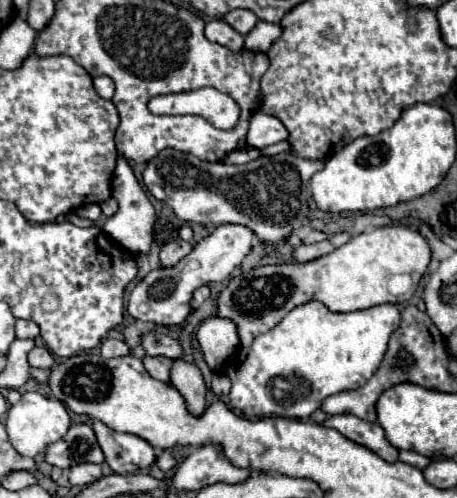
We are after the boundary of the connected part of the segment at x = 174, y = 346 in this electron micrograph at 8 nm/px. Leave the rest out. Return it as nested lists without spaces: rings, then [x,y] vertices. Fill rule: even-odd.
[[[158,331],[144,333],[142,335],[142,347],[144,347],[146,355],[166,355],[170,359],[184,357],[184,349],[182,349],[180,341],[174,339],[172,335],[158,333]]]

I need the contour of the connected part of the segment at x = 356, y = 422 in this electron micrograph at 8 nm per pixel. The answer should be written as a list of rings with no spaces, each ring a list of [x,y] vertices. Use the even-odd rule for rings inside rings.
[[[332,415],[322,425],[340,431],[344,437],[374,451],[384,461],[392,463],[398,459],[398,449],[386,441],[384,429],[378,423],[368,423],[354,415]]]

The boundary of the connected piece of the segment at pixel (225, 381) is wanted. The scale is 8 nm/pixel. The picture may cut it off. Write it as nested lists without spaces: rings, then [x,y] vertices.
[[[214,373],[214,379],[212,379],[212,391],[218,395],[218,397],[222,397],[222,395],[228,395],[230,393],[230,389],[232,389],[232,383],[230,383],[230,379],[224,375],[224,373]]]

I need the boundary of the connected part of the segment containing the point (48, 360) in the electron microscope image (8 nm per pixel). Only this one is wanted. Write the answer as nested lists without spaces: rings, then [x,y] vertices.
[[[34,347],[28,353],[28,363],[30,367],[38,367],[38,369],[50,369],[56,361],[52,357],[52,353],[46,347]]]

